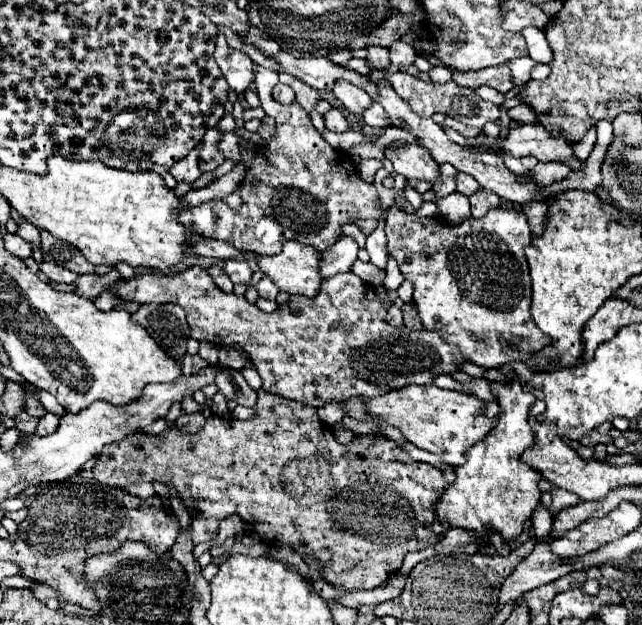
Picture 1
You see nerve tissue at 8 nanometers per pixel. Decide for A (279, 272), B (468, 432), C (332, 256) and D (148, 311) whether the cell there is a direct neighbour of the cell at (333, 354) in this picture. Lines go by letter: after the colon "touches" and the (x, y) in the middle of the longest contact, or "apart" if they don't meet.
A: touches (308, 296)
B: touches (397, 389)
C: touches (337, 273)
D: touches (178, 305)

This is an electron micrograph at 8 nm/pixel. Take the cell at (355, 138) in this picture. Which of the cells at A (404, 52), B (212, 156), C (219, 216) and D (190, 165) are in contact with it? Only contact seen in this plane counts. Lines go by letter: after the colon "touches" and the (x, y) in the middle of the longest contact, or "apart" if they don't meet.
A: apart
B: apart
C: touches (333, 145)
D: apart

